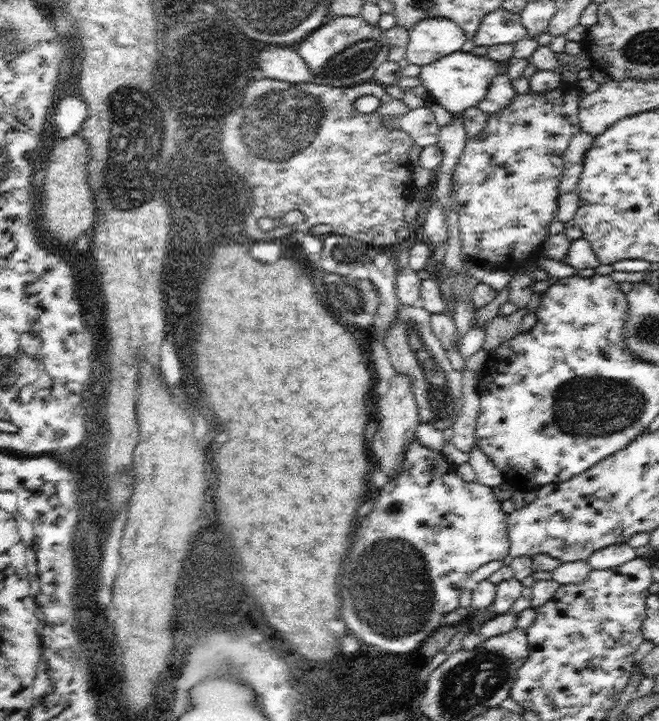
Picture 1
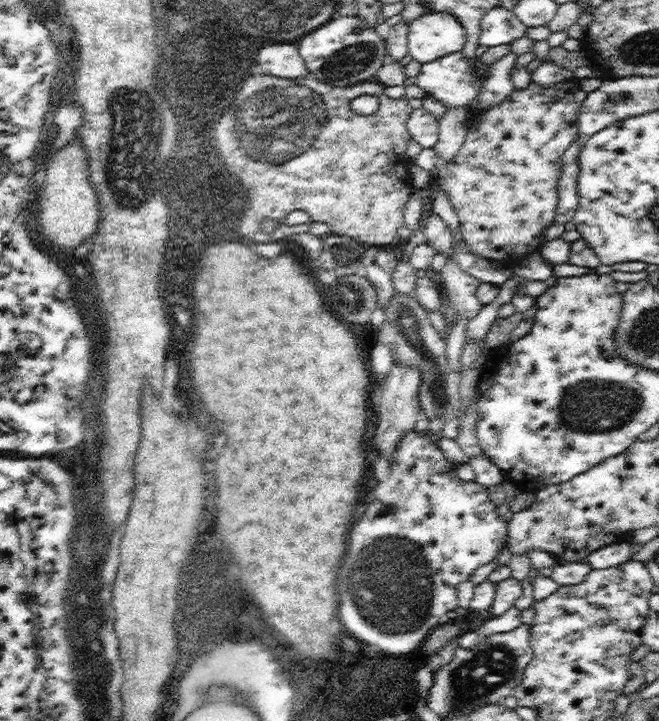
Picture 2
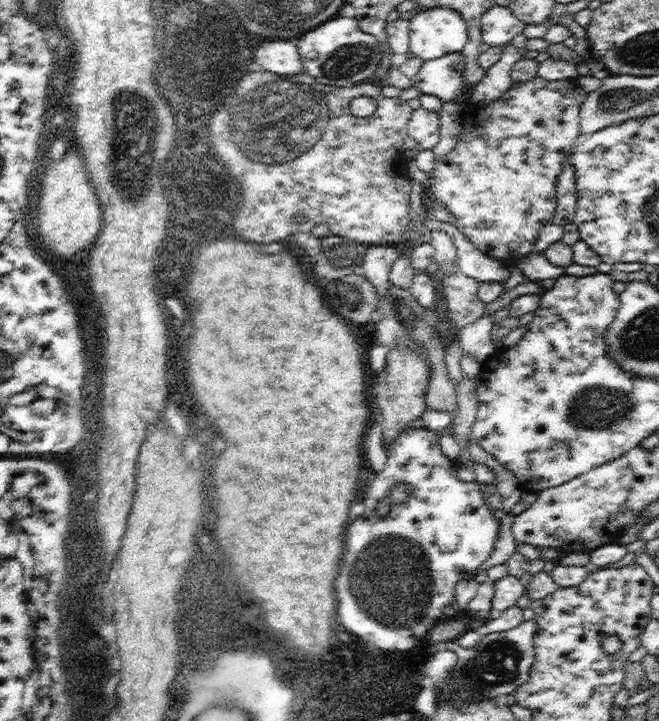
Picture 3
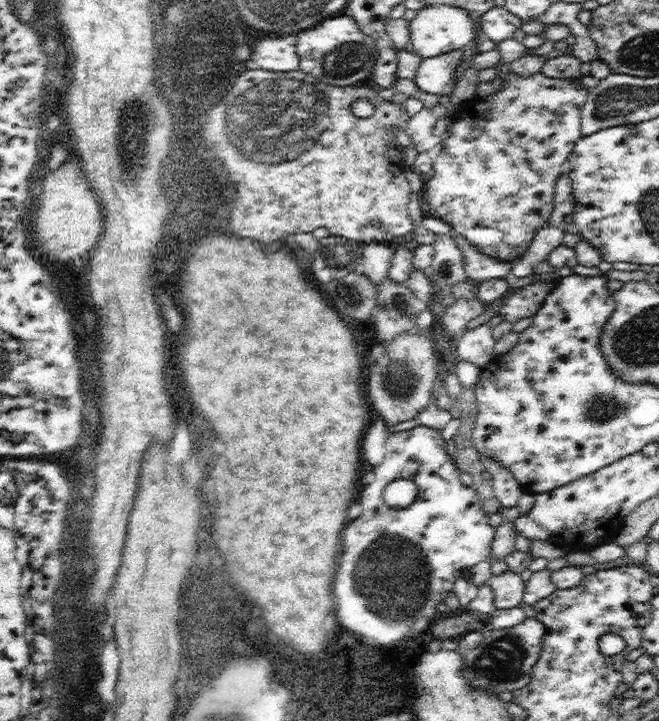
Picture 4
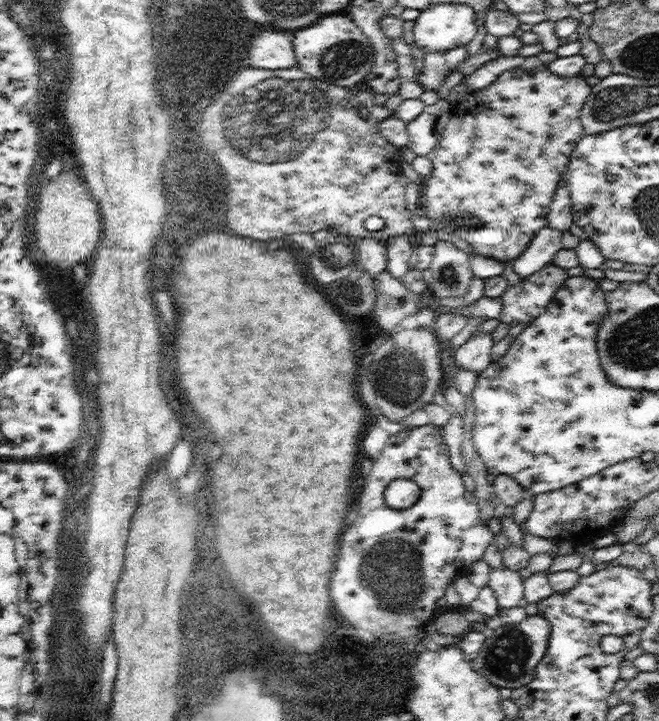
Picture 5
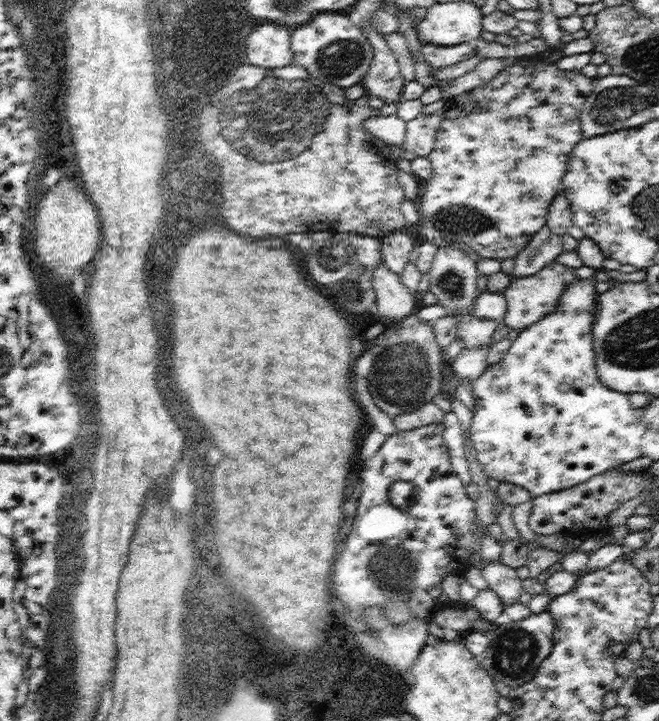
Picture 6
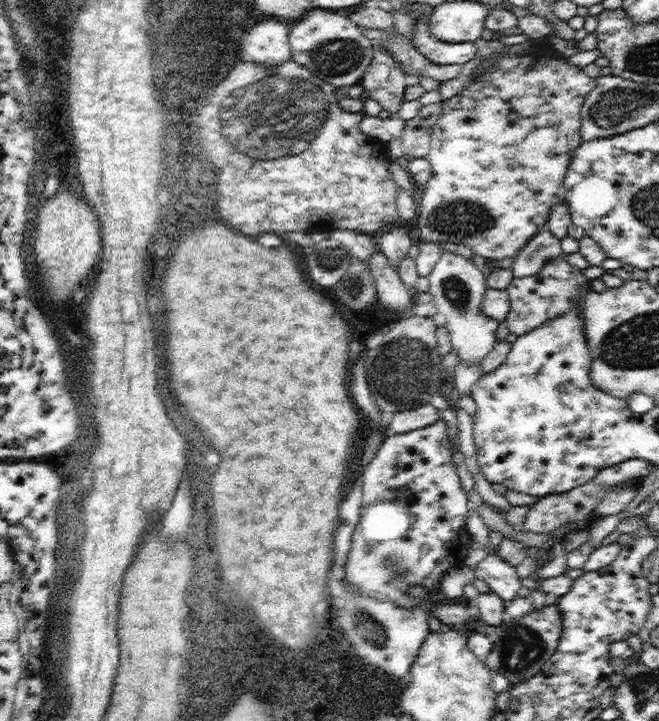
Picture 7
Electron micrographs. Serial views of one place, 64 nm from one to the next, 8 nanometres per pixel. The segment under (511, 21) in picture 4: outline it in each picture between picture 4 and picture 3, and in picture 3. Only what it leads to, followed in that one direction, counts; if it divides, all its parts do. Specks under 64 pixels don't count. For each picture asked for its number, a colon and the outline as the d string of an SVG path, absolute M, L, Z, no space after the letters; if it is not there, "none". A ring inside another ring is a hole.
3: M493 4L493 8L481 16L481 40L491 48L511 42L523 32L523 28L525 24L517 20L509 8L497 4Z

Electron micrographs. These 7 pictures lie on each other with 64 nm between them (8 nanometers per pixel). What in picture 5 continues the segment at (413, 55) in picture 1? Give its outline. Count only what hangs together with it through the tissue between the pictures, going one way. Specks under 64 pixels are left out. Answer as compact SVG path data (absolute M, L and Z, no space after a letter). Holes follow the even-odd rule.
M429 4L417 12L413 40L423 52L451 52L477 34L475 12L465 4Z

